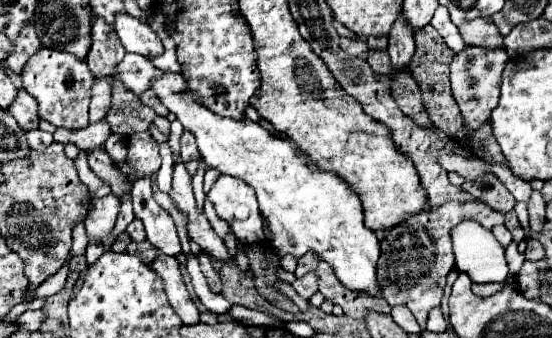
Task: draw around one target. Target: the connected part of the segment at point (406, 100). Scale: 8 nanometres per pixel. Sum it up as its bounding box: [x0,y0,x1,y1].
[391,71,431,127]

